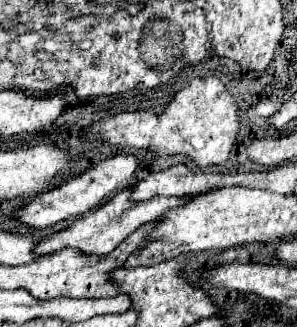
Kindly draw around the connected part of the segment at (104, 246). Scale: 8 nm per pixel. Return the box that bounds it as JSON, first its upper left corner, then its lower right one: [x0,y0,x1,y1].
[35,187,187,255]

